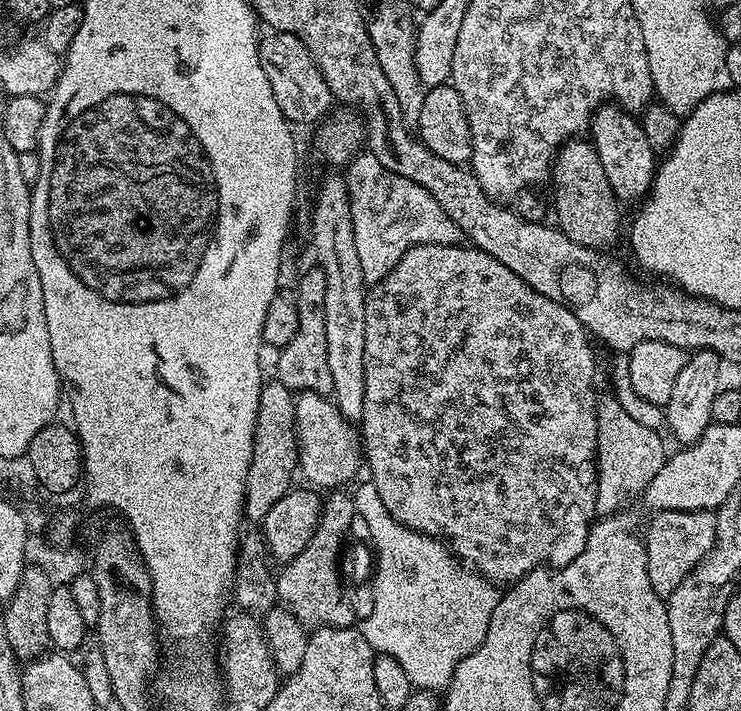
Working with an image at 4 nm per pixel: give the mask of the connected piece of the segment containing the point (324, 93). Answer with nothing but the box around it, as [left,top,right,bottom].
[260,31,334,125]

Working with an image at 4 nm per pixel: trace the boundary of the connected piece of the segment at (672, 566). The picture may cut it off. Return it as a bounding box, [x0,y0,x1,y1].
[642,508,716,598]

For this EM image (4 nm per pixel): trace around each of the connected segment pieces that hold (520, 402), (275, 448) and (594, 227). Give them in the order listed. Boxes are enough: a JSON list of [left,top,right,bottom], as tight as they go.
[[358,244,598,586],[244,378,300,522],[550,138,622,250]]

